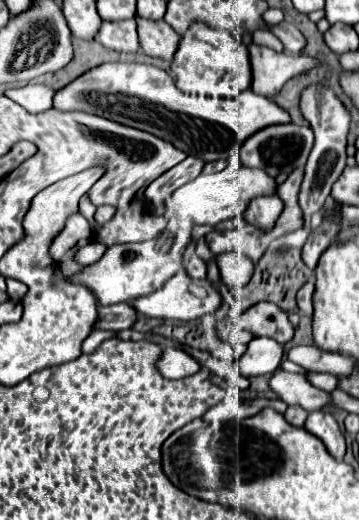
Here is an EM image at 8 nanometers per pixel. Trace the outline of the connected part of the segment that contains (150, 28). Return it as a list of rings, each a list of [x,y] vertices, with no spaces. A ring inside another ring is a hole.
[[[137,16],[137,32],[139,32],[139,42],[141,42],[141,50],[151,56],[151,58],[161,58],[171,62],[177,48],[179,48],[179,40],[181,36],[177,32],[173,32],[173,28],[165,22],[165,20],[143,20]]]

